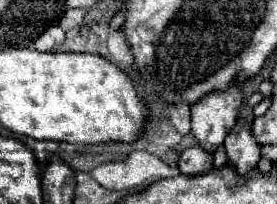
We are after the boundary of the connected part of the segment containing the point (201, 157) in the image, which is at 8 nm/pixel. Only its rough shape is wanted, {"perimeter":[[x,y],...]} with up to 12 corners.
{"perimeter":[[198,147],[182,151],[178,169],[188,177],[208,173],[212,155]]}

